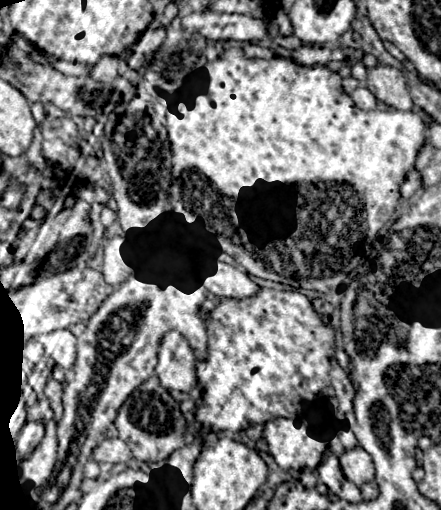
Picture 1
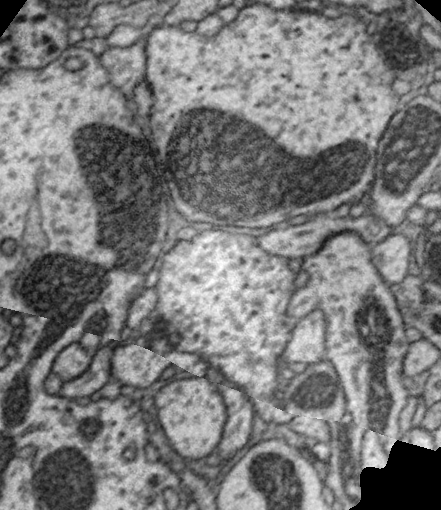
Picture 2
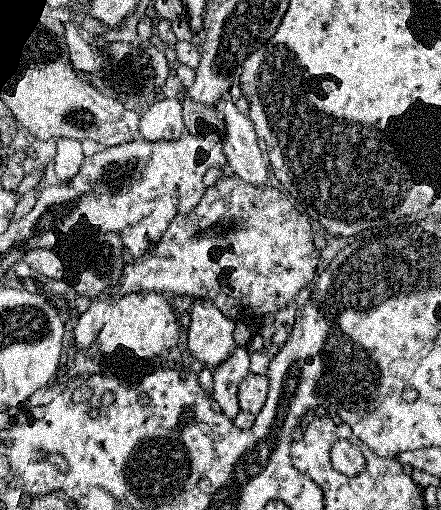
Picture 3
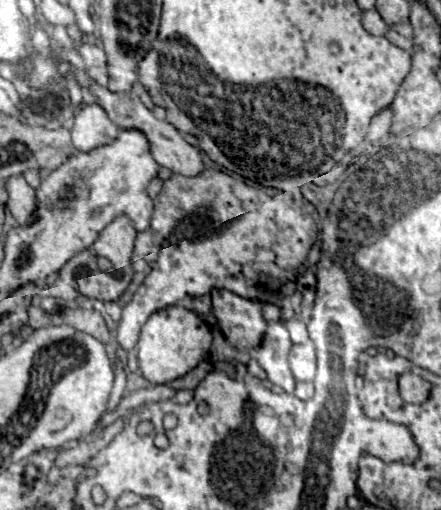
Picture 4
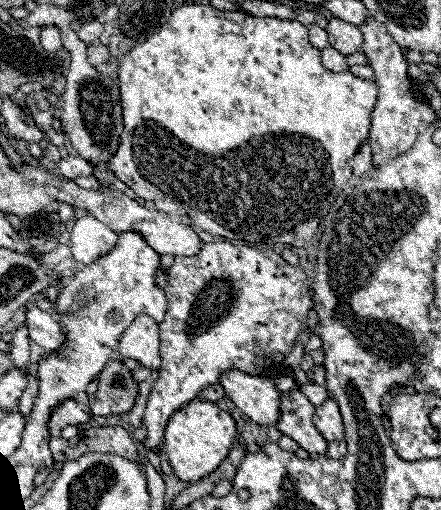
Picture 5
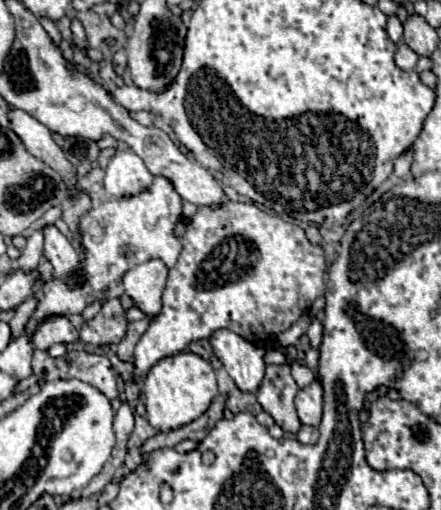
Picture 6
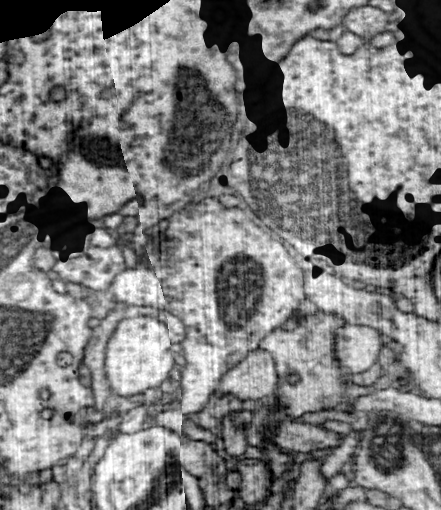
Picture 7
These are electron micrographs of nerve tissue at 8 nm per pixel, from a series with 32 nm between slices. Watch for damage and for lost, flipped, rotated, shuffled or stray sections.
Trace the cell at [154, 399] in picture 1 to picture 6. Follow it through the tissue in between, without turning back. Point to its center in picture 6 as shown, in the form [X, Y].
[110, 326]

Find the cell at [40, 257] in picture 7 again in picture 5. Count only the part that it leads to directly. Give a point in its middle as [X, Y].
[336, 450]

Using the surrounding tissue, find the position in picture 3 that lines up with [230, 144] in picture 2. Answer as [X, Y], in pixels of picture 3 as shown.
[364, 156]

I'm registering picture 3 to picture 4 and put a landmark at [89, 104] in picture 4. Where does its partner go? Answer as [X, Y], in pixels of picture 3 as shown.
[168, 101]

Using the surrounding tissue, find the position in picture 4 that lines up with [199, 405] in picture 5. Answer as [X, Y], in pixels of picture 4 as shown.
[182, 310]

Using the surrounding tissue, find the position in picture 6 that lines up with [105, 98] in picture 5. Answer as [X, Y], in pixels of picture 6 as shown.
[174, 38]

